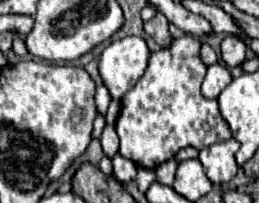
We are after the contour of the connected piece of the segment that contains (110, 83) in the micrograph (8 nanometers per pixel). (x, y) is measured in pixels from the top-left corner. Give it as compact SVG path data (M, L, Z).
M141 37L113 41L99 57L99 75L113 99L121 99L145 73L149 61L147 43Z

